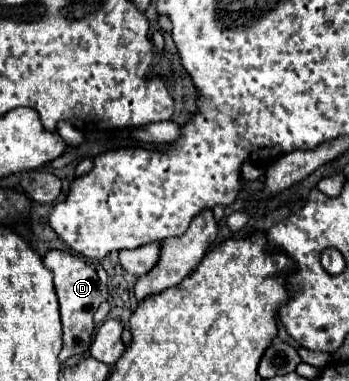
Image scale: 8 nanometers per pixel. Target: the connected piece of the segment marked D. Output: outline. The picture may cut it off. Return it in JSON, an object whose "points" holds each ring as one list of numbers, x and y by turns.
{"points":[[47,250,43,264,53,272,55,290,59,298,59,312,63,322,63,350,59,354,59,360,65,362,73,354,85,354,91,346,95,324,93,314,97,312,99,304,107,300,109,288,107,288,107,272,99,262,87,262,81,256,75,256,67,250]]}

